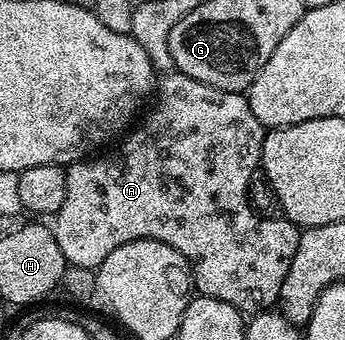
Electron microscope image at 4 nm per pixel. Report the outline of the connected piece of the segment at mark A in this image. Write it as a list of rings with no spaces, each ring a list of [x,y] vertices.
[[[176,69],[162,74],[156,80],[155,98],[152,103],[148,108],[148,111],[150,110],[149,127],[141,127],[138,131],[130,130],[112,148],[114,151],[110,155],[101,153],[96,157],[86,157],[68,164],[65,172],[67,198],[63,201],[63,205],[58,209],[51,223],[53,236],[55,241],[59,241],[59,249],[63,249],[66,264],[70,267],[96,269],[103,261],[107,261],[107,253],[119,249],[119,245],[127,245],[131,241],[139,241],[140,239],[154,239],[155,241],[163,241],[163,245],[171,245],[171,249],[178,251],[189,262],[189,272],[193,274],[193,286],[197,295],[218,299],[242,313],[260,313],[272,308],[280,300],[283,280],[287,278],[287,269],[291,269],[291,257],[295,257],[295,249],[299,249],[301,231],[297,224],[290,223],[284,217],[266,219],[264,215],[257,214],[253,210],[253,206],[249,204],[249,182],[261,166],[261,150],[267,129],[259,121],[259,117],[255,117],[255,113],[251,113],[251,105],[244,94],[215,89],[211,85],[203,85],[203,81],[195,81]]]

